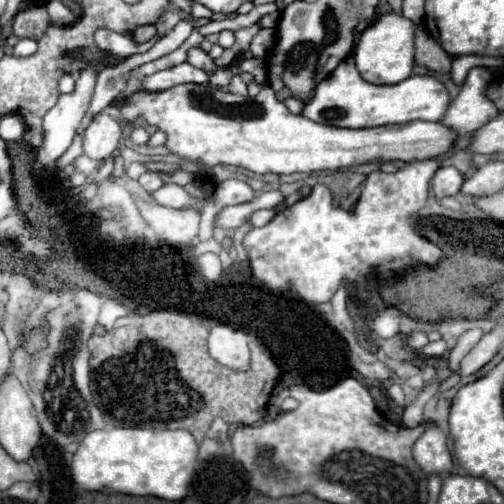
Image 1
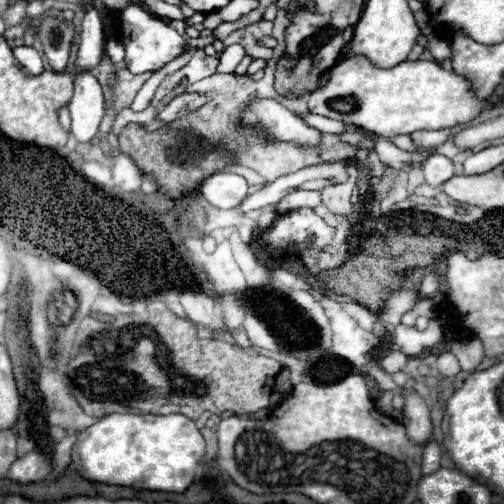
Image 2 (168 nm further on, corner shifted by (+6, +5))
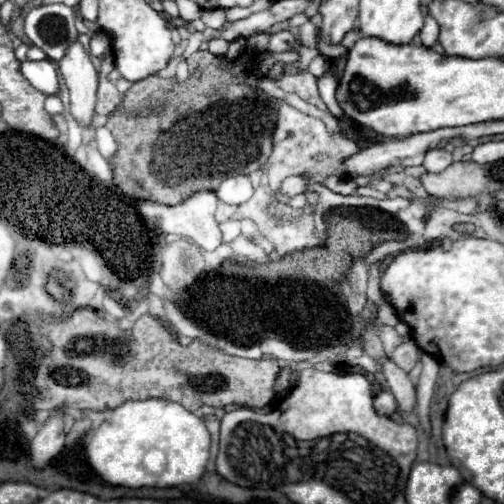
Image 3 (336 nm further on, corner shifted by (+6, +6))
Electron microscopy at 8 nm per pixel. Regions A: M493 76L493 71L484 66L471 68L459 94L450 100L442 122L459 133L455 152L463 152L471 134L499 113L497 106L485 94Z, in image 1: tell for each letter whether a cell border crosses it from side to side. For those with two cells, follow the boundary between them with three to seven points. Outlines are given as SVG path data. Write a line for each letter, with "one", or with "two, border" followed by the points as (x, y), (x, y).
A: one

